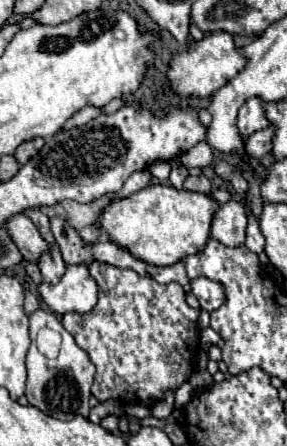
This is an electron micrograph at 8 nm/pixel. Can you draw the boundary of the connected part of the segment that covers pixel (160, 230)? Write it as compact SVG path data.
M149 185L127 199L111 201L99 217L99 225L111 235L111 241L131 251L135 257L151 265L173 265L183 261L187 255L197 255L205 249L211 237L209 219L217 211L219 203L197 191L175 189L171 185Z

